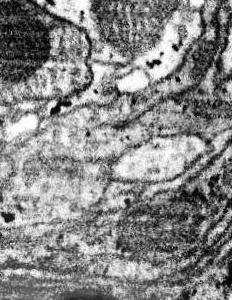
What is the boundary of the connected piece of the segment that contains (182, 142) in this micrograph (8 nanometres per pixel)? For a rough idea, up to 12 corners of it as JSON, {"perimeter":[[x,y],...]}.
{"perimeter":[[195,133],[153,137],[109,163],[131,183],[173,179],[209,151]]}

